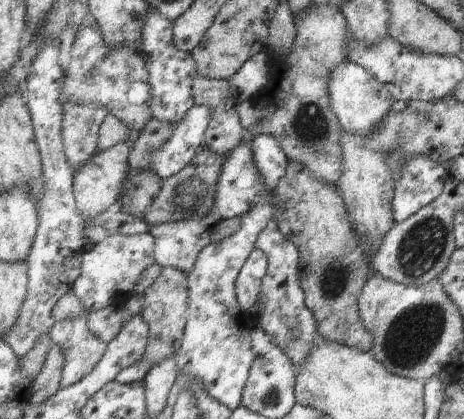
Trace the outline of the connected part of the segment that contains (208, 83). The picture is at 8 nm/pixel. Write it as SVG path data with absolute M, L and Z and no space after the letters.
M197 74L194 76L192 93L197 105L209 105L214 112L205 133L204 147L221 156L230 156L247 132L235 110L237 100L232 98L230 82Z

